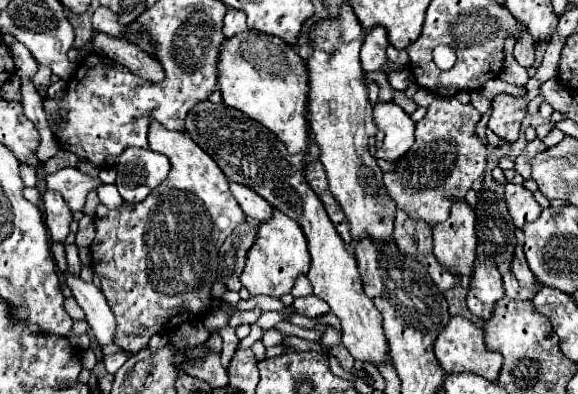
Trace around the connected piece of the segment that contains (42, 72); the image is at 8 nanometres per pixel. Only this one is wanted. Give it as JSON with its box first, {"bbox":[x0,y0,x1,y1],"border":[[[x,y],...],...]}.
{"bbox":[32,66,52,90],"border":[[[40,66],[38,72],[36,72],[36,76],[32,78],[32,82],[34,82],[36,88],[40,88],[40,90],[48,90],[48,86],[52,84],[52,82],[50,82],[50,76],[52,76],[52,72],[50,72],[48,68]]]}

